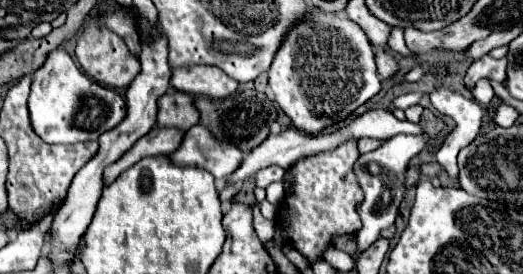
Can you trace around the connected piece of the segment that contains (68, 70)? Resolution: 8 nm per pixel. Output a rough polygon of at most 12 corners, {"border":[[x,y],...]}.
{"border":[[55,49],[33,75],[45,143],[97,139],[127,117],[117,91]]}

